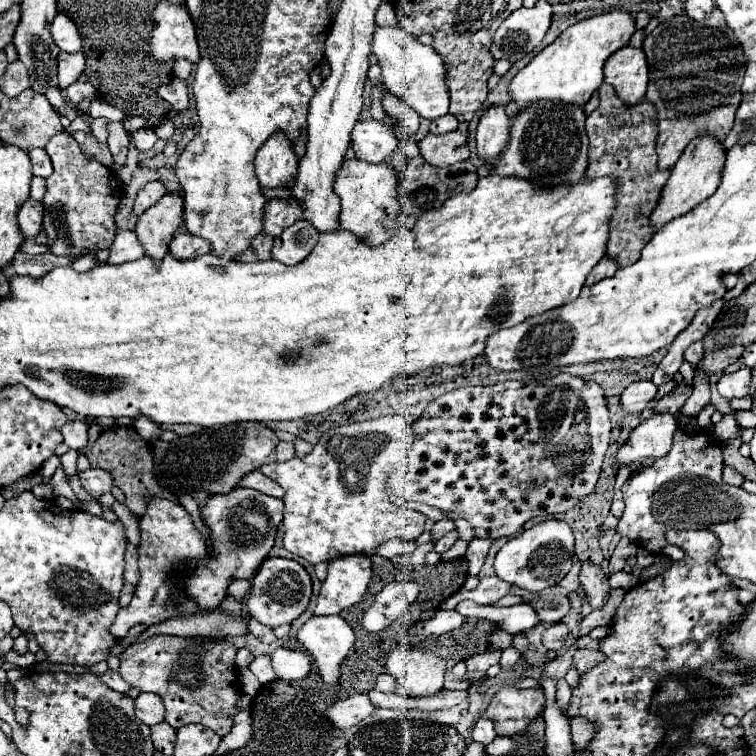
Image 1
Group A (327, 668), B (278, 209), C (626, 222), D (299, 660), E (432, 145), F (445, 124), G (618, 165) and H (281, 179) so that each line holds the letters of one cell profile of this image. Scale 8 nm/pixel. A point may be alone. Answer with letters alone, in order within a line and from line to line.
A
B
C G
D
E
F
H

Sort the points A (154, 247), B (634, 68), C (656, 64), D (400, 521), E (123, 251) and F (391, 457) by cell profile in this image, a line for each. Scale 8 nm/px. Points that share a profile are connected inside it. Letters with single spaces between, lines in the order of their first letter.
A
B
C
D F
E

